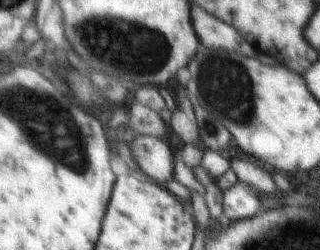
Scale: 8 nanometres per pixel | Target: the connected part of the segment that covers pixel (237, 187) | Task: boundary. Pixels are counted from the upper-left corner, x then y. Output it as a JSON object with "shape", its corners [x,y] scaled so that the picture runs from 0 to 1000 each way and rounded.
{"shape":[[[747,724],[694,768],[697,888],[731,892],[753,876],[794,868],[813,848],[809,776]]]}

